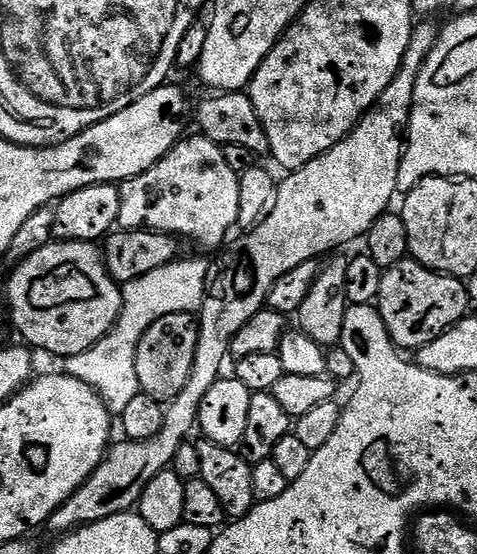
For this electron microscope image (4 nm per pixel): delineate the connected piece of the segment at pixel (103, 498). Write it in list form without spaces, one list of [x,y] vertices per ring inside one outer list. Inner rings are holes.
[[[422,20],[415,25],[408,40],[408,52],[404,52],[404,60],[396,76],[392,76],[392,84],[380,92],[353,130],[328,152],[316,156],[299,170],[289,171],[286,179],[277,183],[278,195],[274,207],[265,218],[254,229],[245,231],[241,235],[243,238],[236,239],[234,243],[231,241],[217,255],[219,258],[212,262],[208,270],[206,299],[196,315],[196,360],[192,360],[192,376],[188,376],[184,392],[180,392],[180,396],[173,398],[165,407],[164,424],[156,436],[139,442],[115,441],[107,449],[102,463],[92,472],[92,476],[88,476],[86,483],[56,513],[50,515],[49,529],[54,529],[58,536],[108,516],[133,511],[142,489],[173,463],[176,448],[191,437],[190,433],[195,433],[200,403],[208,388],[212,388],[223,373],[222,365],[230,358],[236,332],[240,332],[240,328],[244,328],[244,324],[248,324],[248,320],[252,320],[252,316],[259,314],[267,305],[276,280],[300,264],[321,259],[321,254],[329,255],[334,252],[329,250],[353,238],[361,239],[370,231],[374,221],[391,209],[390,201],[394,194],[399,193],[398,173],[404,135],[414,107],[416,80],[438,42],[440,26],[434,22],[437,21]]]

